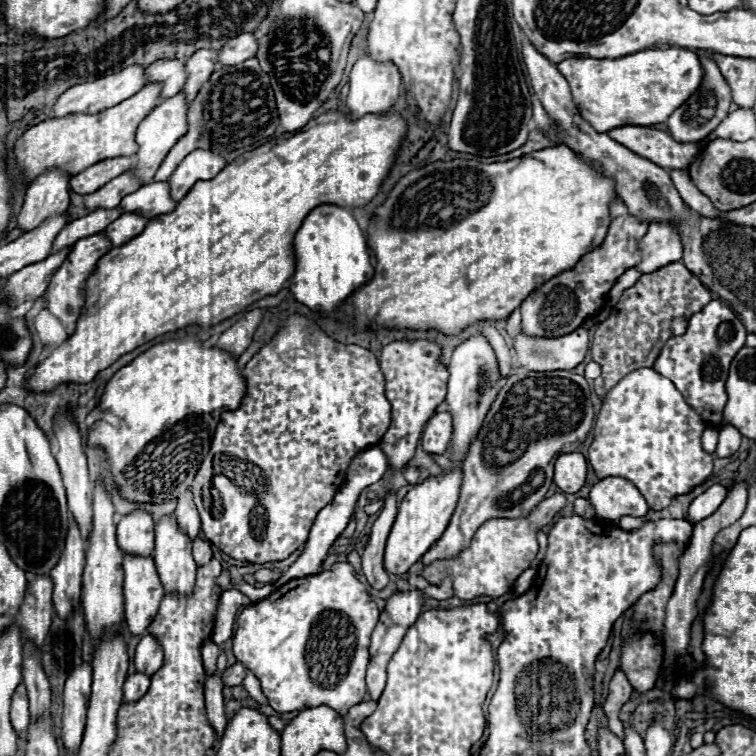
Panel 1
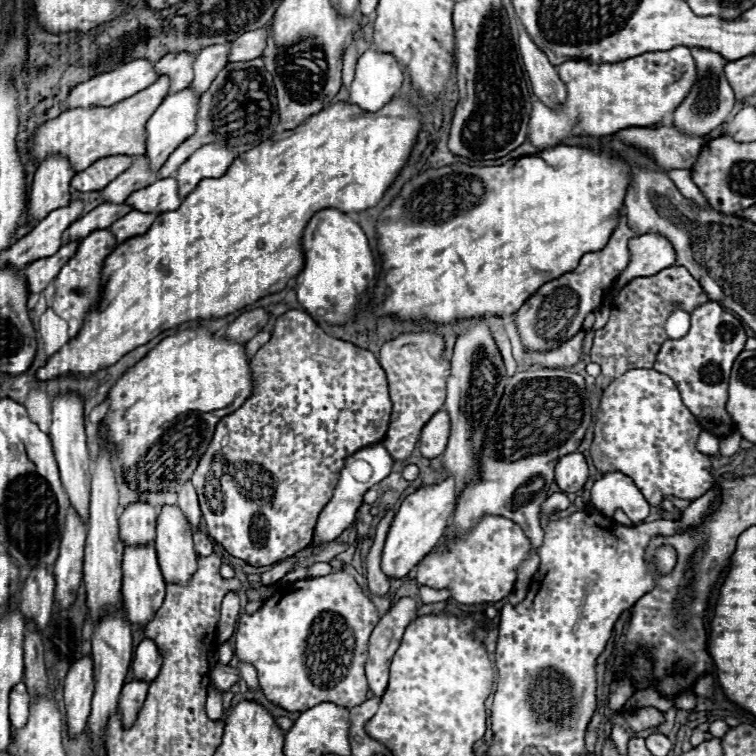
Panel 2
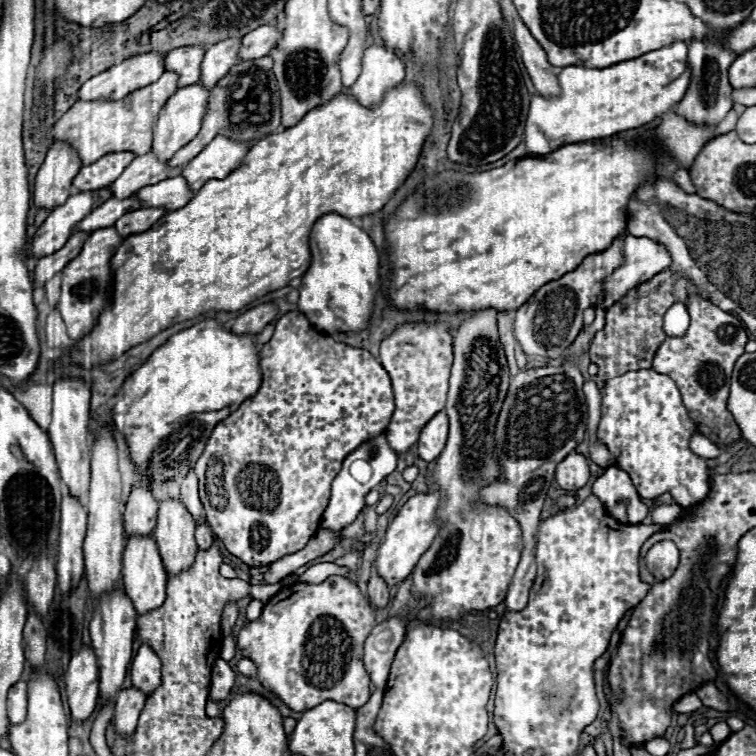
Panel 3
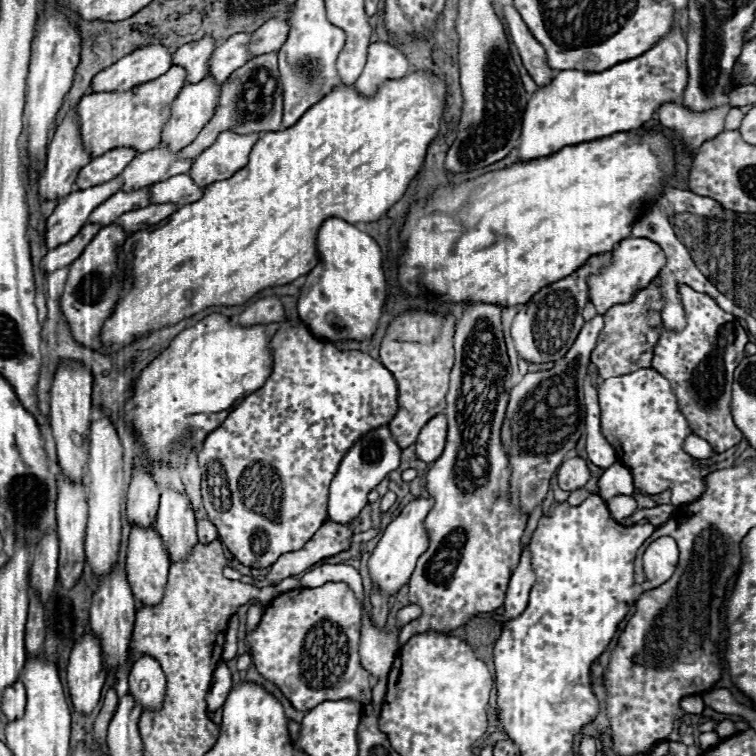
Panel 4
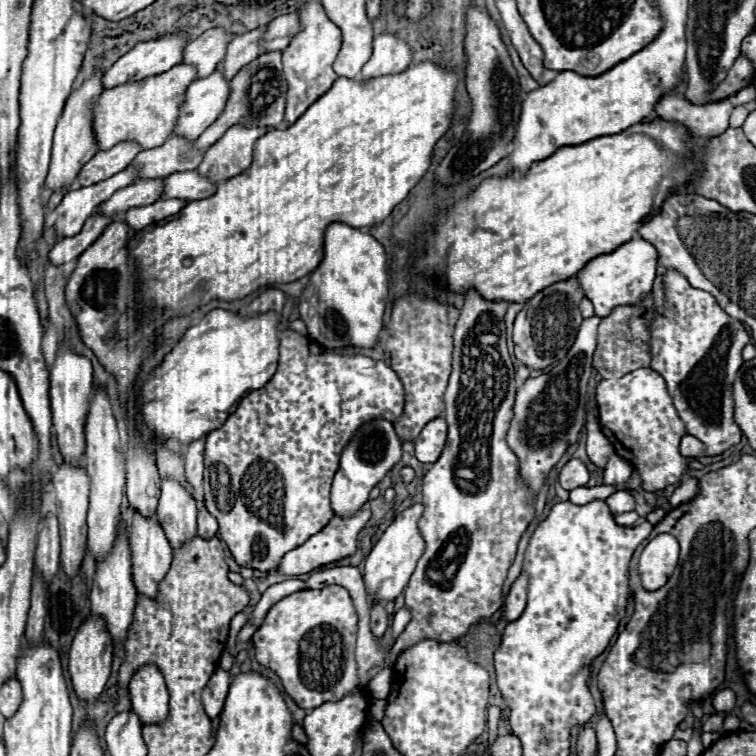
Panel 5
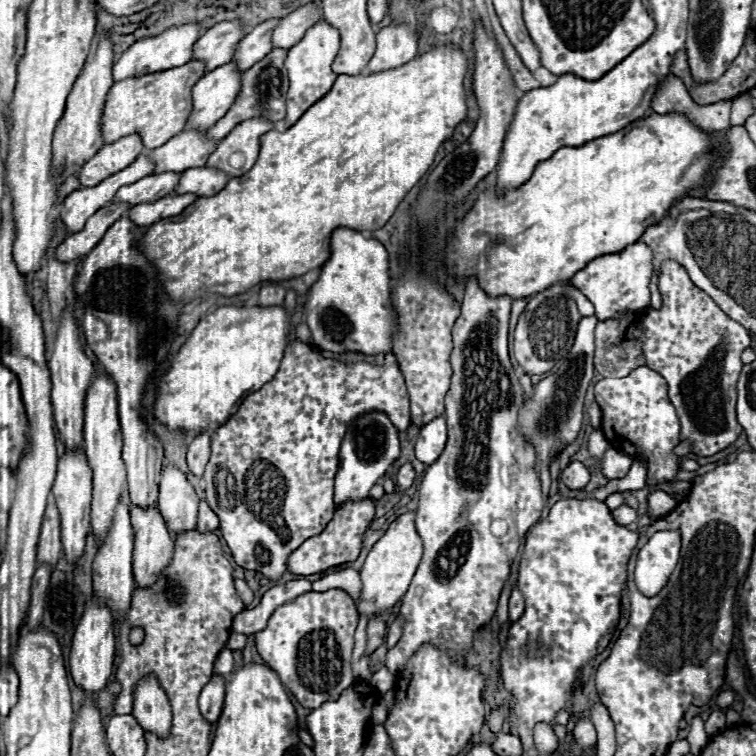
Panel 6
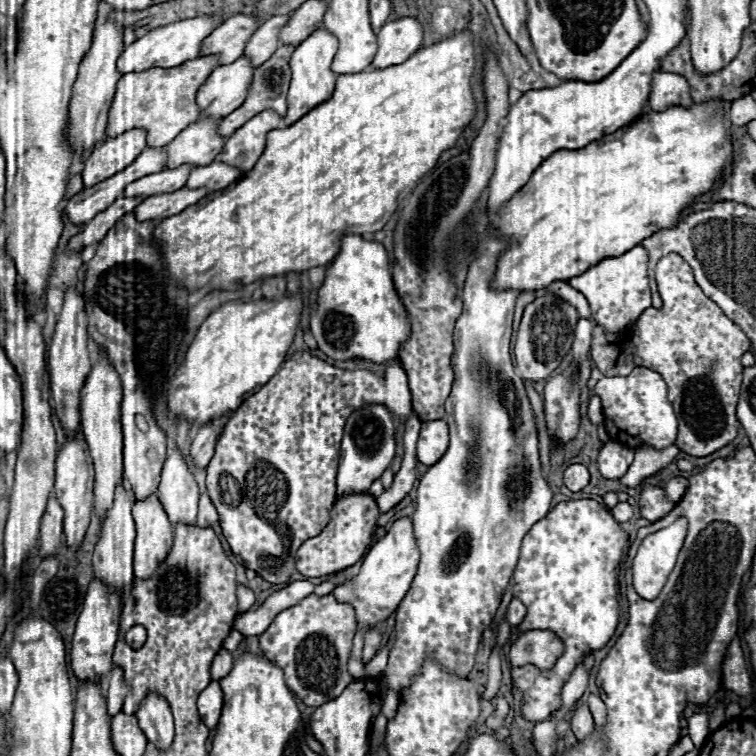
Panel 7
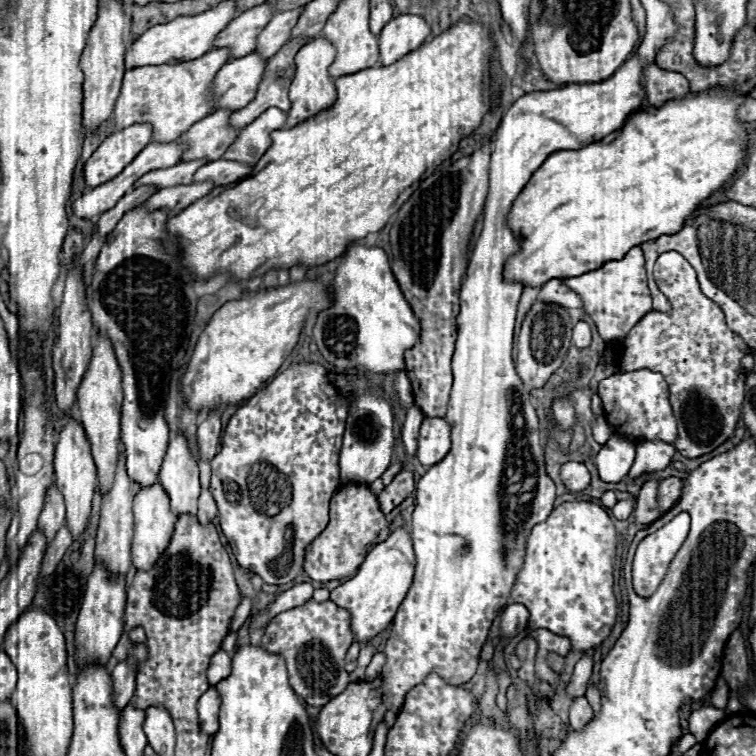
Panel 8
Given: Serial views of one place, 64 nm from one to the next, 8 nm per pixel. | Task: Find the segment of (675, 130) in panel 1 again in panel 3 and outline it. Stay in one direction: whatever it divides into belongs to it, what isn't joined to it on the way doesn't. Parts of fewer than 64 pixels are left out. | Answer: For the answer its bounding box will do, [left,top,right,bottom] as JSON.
[676,40,736,126]

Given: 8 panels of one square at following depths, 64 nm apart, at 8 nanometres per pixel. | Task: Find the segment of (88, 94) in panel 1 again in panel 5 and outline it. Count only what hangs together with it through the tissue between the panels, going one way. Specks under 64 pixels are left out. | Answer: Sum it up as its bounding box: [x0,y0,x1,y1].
[102,34,186,88]

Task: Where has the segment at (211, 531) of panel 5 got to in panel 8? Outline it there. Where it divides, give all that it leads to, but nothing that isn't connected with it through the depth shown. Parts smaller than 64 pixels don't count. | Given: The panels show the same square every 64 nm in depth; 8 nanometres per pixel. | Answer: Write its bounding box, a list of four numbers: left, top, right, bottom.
[198,490,218,524]

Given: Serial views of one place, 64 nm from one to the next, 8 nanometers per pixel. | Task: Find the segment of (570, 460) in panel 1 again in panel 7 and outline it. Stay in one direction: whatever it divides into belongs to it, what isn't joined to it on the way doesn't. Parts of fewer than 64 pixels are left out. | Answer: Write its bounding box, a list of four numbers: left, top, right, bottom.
[564,464,590,492]

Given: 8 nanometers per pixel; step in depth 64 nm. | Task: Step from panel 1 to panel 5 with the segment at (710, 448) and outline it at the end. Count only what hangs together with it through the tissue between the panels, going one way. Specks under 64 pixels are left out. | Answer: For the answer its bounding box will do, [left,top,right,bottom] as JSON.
[682,436,706,456]

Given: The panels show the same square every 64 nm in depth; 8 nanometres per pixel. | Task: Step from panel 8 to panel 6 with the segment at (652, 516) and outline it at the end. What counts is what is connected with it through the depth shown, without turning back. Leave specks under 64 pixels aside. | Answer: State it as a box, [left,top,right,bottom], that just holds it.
[648,490,676,516]

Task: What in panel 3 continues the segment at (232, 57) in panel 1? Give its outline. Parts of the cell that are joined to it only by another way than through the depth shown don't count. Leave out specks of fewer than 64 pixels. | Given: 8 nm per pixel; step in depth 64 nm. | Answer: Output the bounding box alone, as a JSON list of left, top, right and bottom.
[238,24,278,60]

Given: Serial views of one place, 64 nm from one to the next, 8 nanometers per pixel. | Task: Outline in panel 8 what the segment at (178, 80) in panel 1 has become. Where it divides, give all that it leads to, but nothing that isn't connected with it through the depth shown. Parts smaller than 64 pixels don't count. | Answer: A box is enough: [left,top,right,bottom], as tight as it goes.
[212,4,274,60]

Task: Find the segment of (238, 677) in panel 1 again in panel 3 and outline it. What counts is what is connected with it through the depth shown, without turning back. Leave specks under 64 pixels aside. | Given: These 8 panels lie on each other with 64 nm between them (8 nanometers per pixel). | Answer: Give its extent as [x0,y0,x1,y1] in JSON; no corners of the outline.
[210,660,236,702]

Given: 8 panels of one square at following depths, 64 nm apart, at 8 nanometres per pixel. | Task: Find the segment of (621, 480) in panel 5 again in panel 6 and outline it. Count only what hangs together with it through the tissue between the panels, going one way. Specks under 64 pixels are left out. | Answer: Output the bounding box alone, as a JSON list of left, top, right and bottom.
[602,448,632,480]

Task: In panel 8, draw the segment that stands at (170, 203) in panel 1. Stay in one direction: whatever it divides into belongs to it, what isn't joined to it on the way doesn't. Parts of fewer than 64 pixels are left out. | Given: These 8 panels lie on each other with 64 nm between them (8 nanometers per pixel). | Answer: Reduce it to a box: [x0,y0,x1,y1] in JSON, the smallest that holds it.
[192,160,250,188]

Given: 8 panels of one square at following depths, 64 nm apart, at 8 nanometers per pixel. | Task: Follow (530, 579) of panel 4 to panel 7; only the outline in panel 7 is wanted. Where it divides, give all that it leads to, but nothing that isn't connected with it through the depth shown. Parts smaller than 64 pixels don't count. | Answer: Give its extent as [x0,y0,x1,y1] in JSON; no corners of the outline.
[506,598,526,628]

